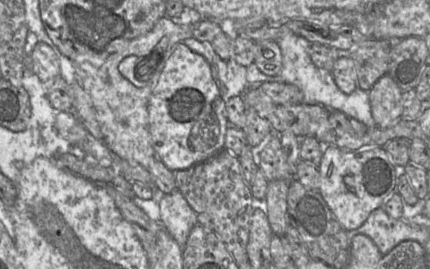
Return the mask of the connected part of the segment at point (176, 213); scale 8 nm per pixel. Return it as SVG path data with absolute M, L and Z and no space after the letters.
M179 189L159 199L161 224L183 248L193 227L198 224L197 213L191 208Z

